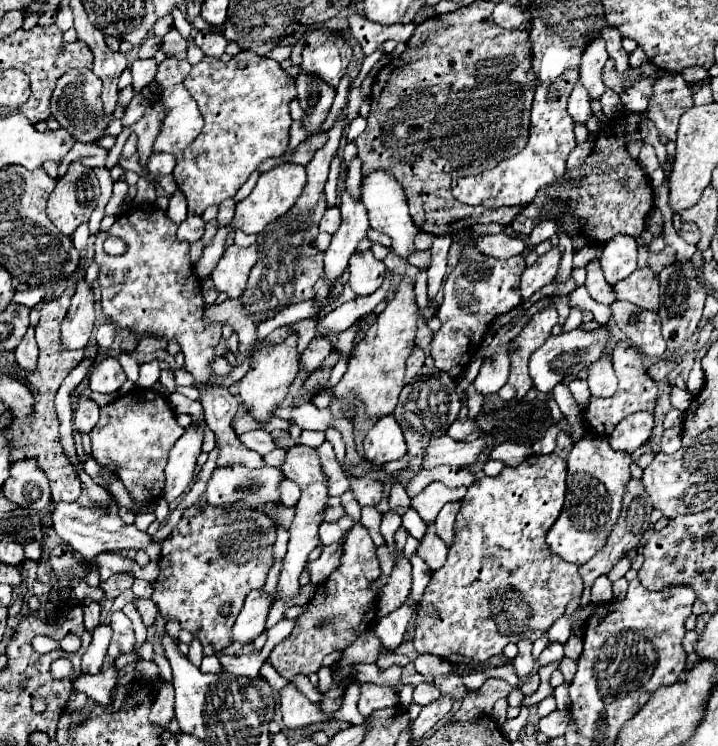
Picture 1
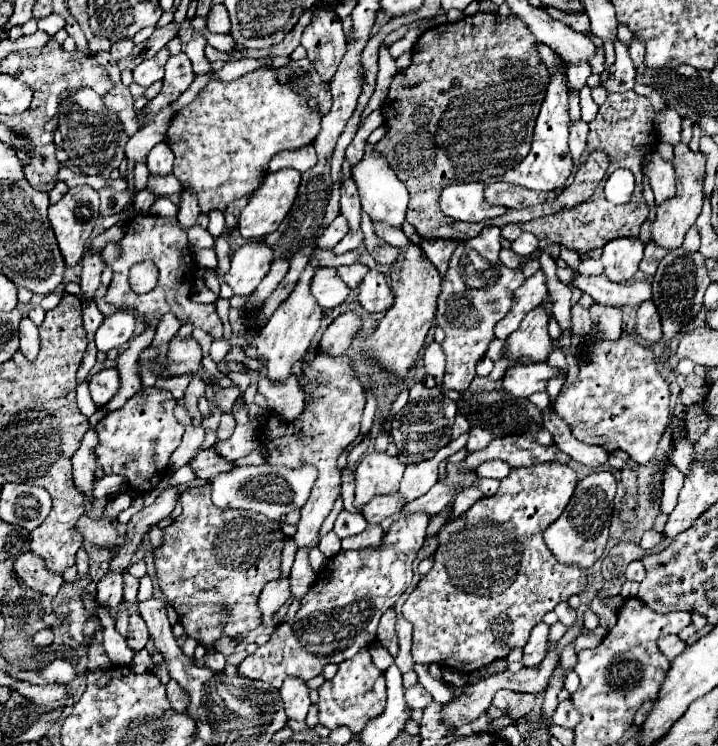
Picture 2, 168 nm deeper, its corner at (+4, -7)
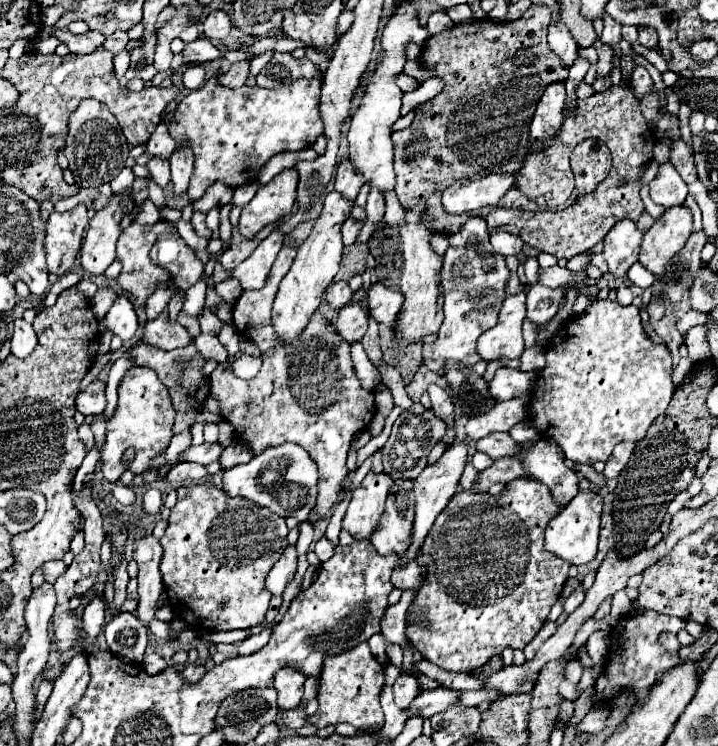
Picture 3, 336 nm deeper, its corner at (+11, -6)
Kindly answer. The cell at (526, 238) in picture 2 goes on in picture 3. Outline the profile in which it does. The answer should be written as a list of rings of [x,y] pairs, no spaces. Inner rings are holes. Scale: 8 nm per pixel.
[[[493,231],[491,233],[491,245],[501,255],[519,255],[523,241],[521,241],[521,237],[515,237],[507,231]]]

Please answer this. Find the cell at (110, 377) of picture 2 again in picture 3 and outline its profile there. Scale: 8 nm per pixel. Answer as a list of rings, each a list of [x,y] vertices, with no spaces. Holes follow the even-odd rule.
[[[93,381],[77,395],[77,411],[87,415],[99,415],[105,411],[105,383]]]

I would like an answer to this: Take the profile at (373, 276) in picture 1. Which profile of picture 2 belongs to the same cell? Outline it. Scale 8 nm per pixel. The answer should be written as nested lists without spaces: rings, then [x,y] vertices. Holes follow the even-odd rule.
[[[370,270],[358,286],[358,302],[364,310],[384,312],[392,306],[392,290],[386,284],[386,278],[378,270]]]

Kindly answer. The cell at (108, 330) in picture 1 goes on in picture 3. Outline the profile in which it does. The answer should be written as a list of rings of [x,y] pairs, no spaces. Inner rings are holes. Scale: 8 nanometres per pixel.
[[[125,295],[117,297],[117,301],[109,309],[109,313],[101,319],[101,327],[111,329],[123,341],[129,341],[135,335],[139,321],[137,321],[137,313],[135,313],[131,301]]]

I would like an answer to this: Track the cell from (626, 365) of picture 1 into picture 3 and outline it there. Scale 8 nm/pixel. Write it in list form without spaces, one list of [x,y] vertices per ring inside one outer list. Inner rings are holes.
[[[593,301],[579,317],[573,317],[569,319],[567,323],[563,323],[559,327],[559,331],[555,333],[555,337],[549,341],[547,349],[545,349],[545,367],[541,369],[541,373],[537,375],[537,383],[531,391],[531,405],[529,405],[529,417],[531,417],[531,425],[543,435],[543,437],[549,437],[549,439],[555,439],[557,445],[563,449],[565,457],[575,461],[575,463],[591,463],[595,459],[599,461],[607,461],[613,447],[619,443],[619,441],[639,441],[645,437],[649,425],[653,423],[653,419],[657,415],[661,415],[671,397],[673,397],[673,391],[675,391],[675,385],[671,381],[671,373],[673,373],[673,359],[671,359],[671,353],[669,353],[669,347],[665,343],[653,343],[649,339],[649,335],[645,333],[643,325],[641,325],[641,313],[639,313],[639,307],[635,305],[629,305],[629,307],[623,307],[619,305],[617,301]]]

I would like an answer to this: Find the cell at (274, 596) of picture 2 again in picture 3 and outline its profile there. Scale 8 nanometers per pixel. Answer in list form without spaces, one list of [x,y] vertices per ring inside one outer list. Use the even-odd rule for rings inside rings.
[[[289,545],[267,575],[267,591],[271,591],[273,595],[281,595],[285,585],[295,577],[295,571],[297,571],[297,549],[295,545]]]

